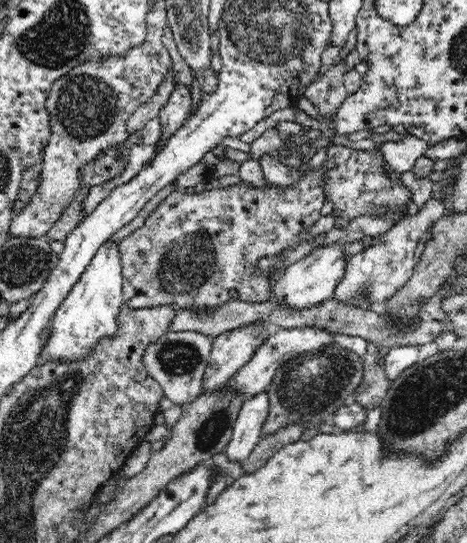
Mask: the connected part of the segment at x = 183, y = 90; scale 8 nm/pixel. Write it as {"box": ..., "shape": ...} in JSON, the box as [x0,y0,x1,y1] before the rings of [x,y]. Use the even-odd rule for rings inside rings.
{"box":[156,85,192,152],"shape":[[[176,85],[174,92],[170,95],[166,105],[159,113],[160,123],[162,124],[161,135],[157,141],[156,152],[160,152],[167,144],[169,137],[183,126],[189,118],[188,113],[192,105],[192,87]]]}

